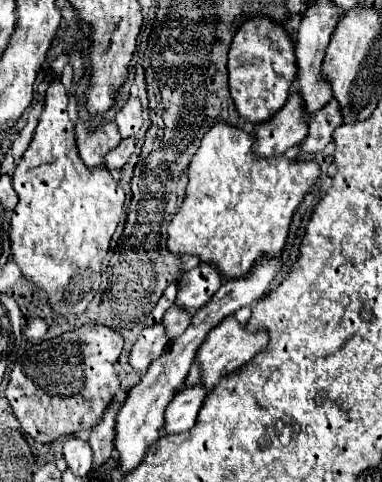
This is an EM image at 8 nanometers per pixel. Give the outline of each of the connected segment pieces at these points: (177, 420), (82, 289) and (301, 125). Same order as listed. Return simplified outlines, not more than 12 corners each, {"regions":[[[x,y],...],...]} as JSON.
{"regions":[[[201,382],[165,410],[165,432],[191,430],[207,394]],[[51,80],[13,172],[11,252],[59,314],[83,312],[123,188],[77,150]],[[291,92],[273,120],[255,126],[259,156],[279,156],[301,144],[309,124]]]}

